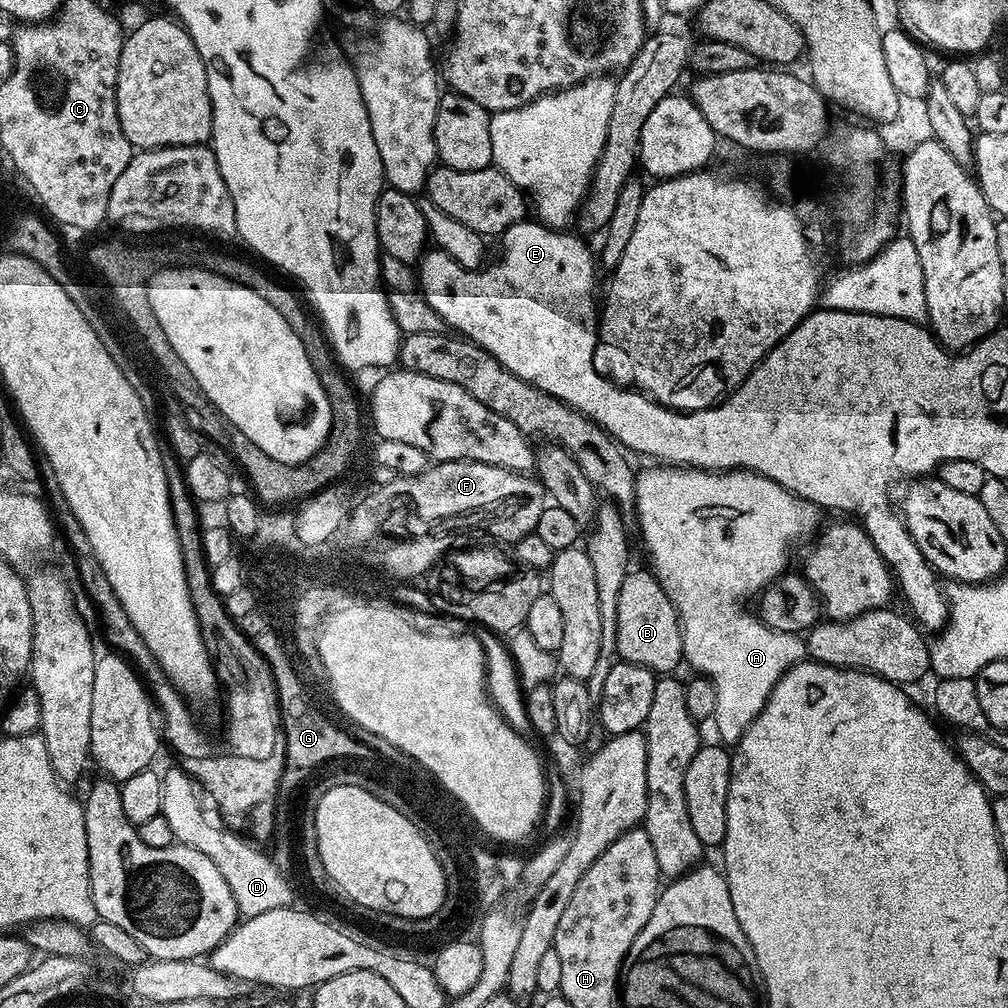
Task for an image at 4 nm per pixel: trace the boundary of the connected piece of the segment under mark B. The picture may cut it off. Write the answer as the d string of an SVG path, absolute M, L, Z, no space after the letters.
M629 571L626 582L622 582L622 591L618 594L616 654L620 660L657 674L675 673L675 668L684 660L684 632L676 607L651 571Z

